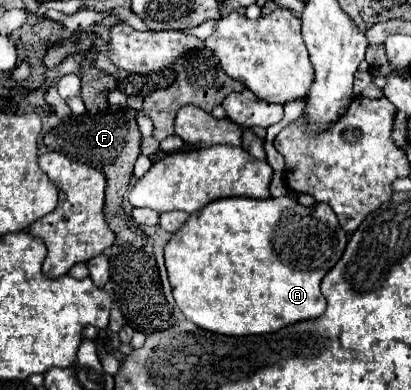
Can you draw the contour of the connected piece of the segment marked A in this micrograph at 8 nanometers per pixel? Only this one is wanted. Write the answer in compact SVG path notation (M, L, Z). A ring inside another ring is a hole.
M279 196L279 198L265 198L265 200L255 200L255 198L221 198L217 202L207 204L203 210L191 214L183 228L171 236L171 240L165 244L165 266L169 274L169 284L173 290L173 298L177 302L177 308L183 312L187 320L197 324L203 330L209 332L219 332L219 334L229 334L229 336L247 336L247 334L267 334L275 332L279 328L285 328L289 324L309 320L309 318L319 318L325 312L325 298L321 296L319 284L323 276L337 264L341 258L343 250L347 246L347 232L337 222L335 212L327 204L313 204L311 208L301 206L293 196Z

